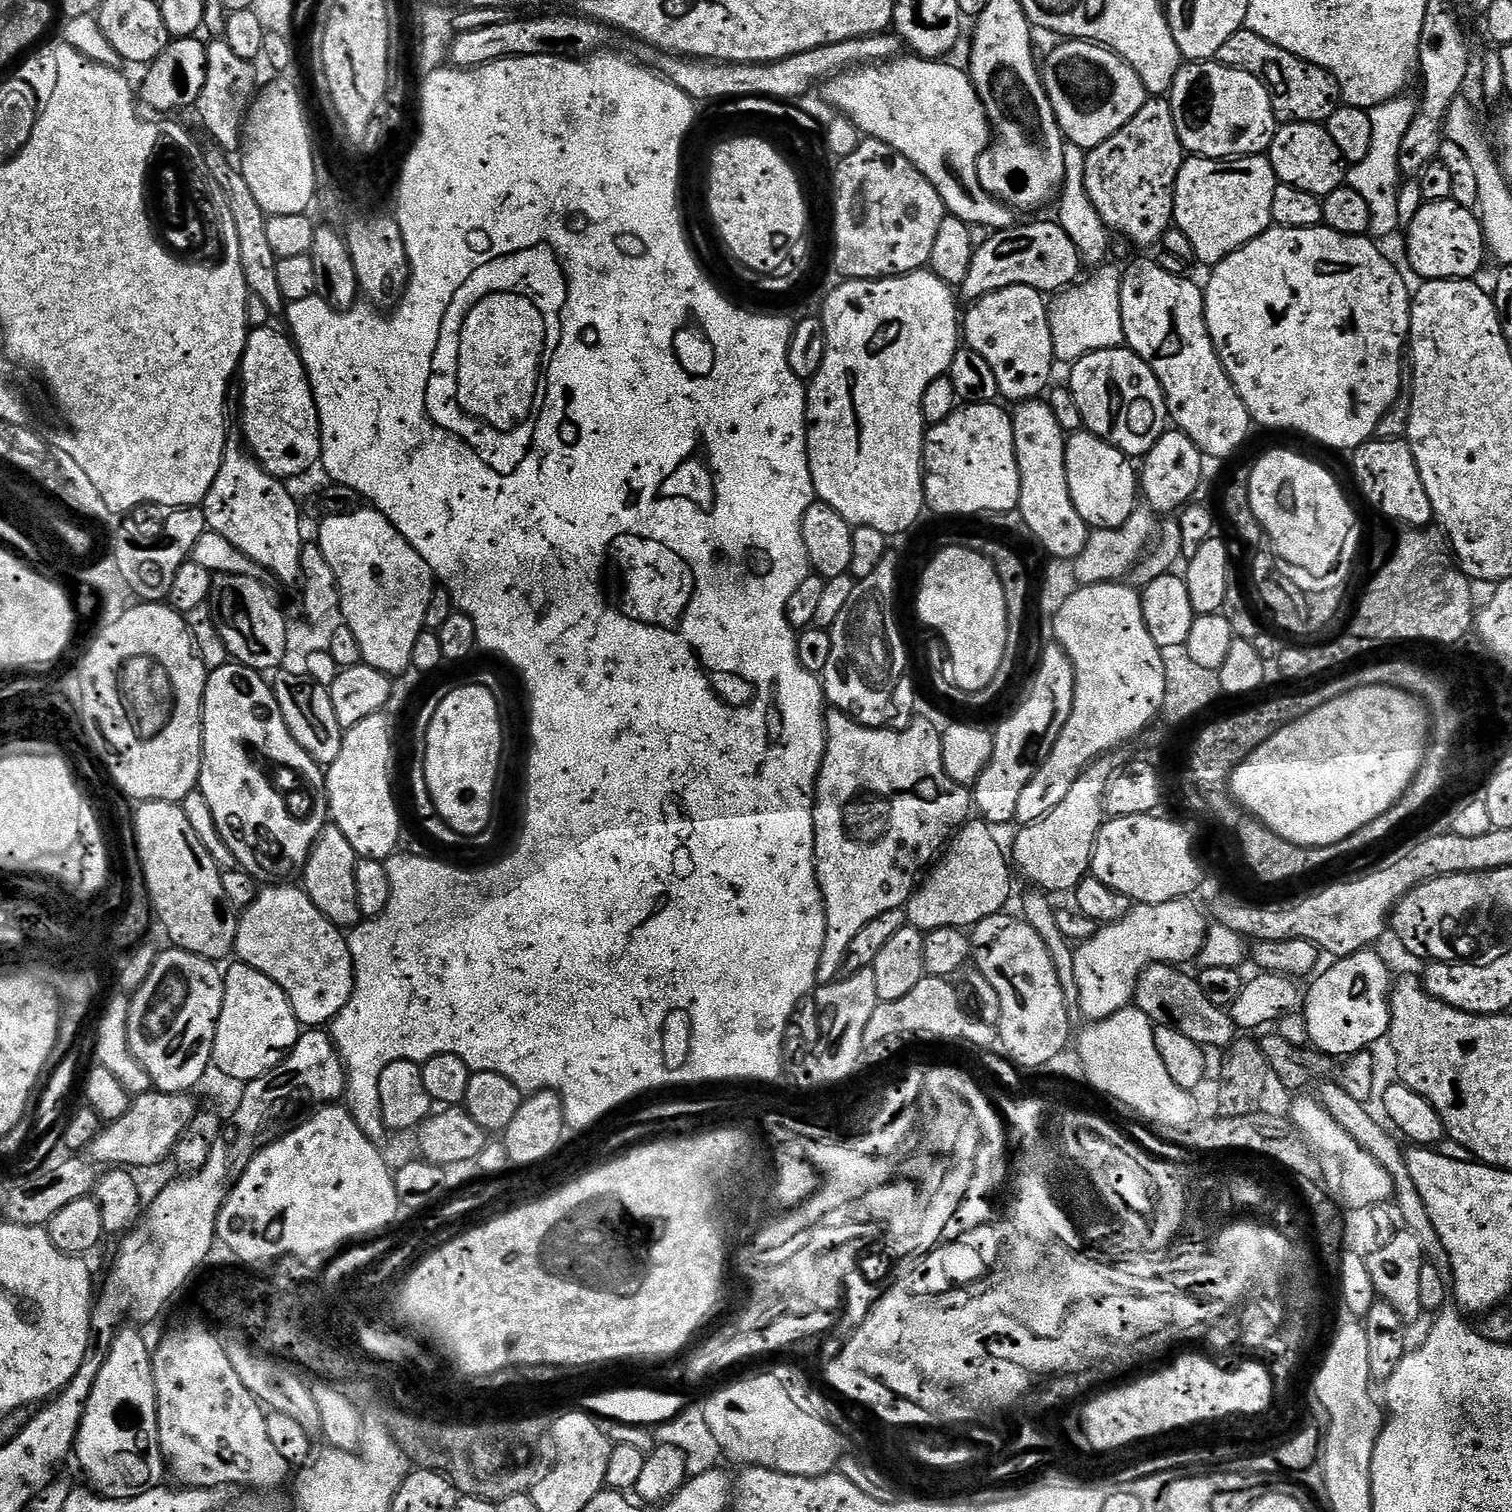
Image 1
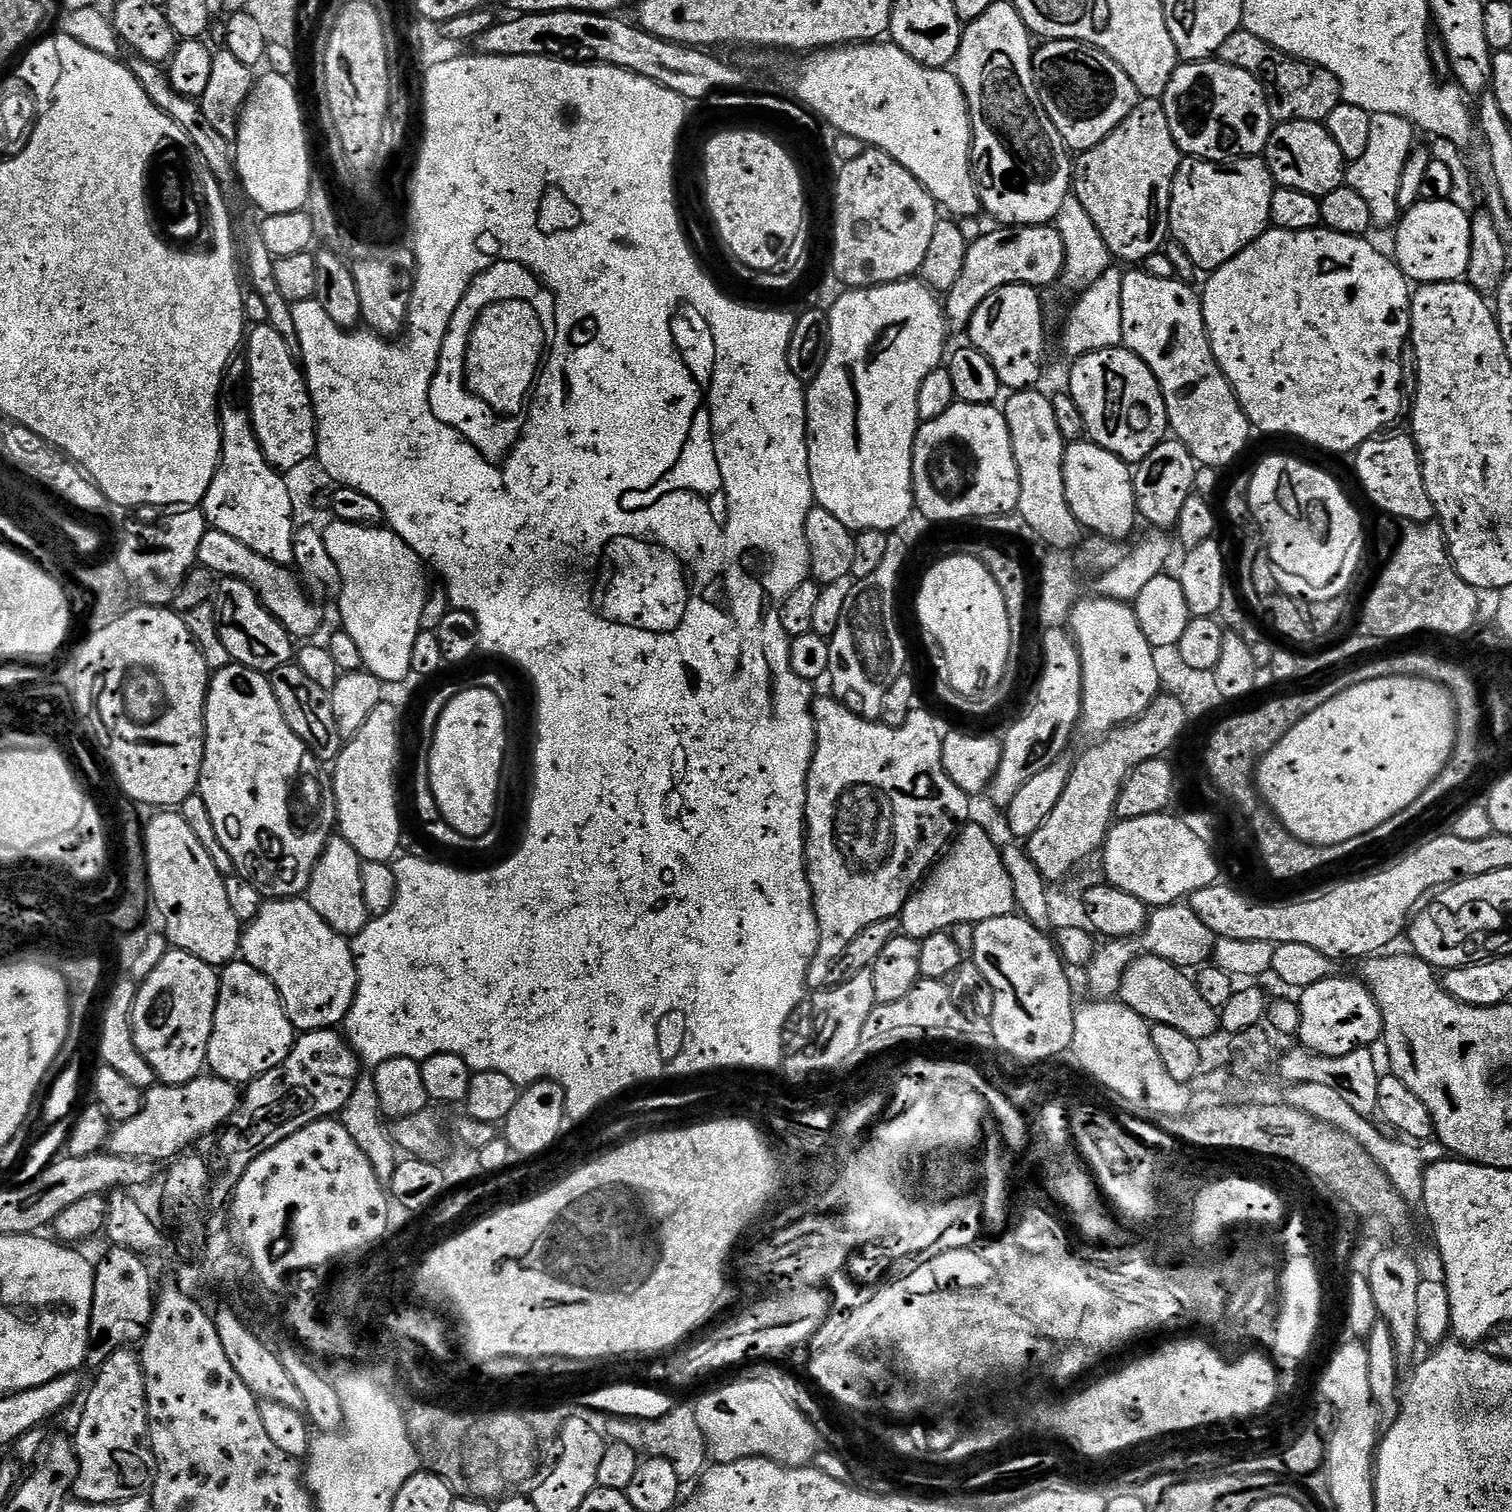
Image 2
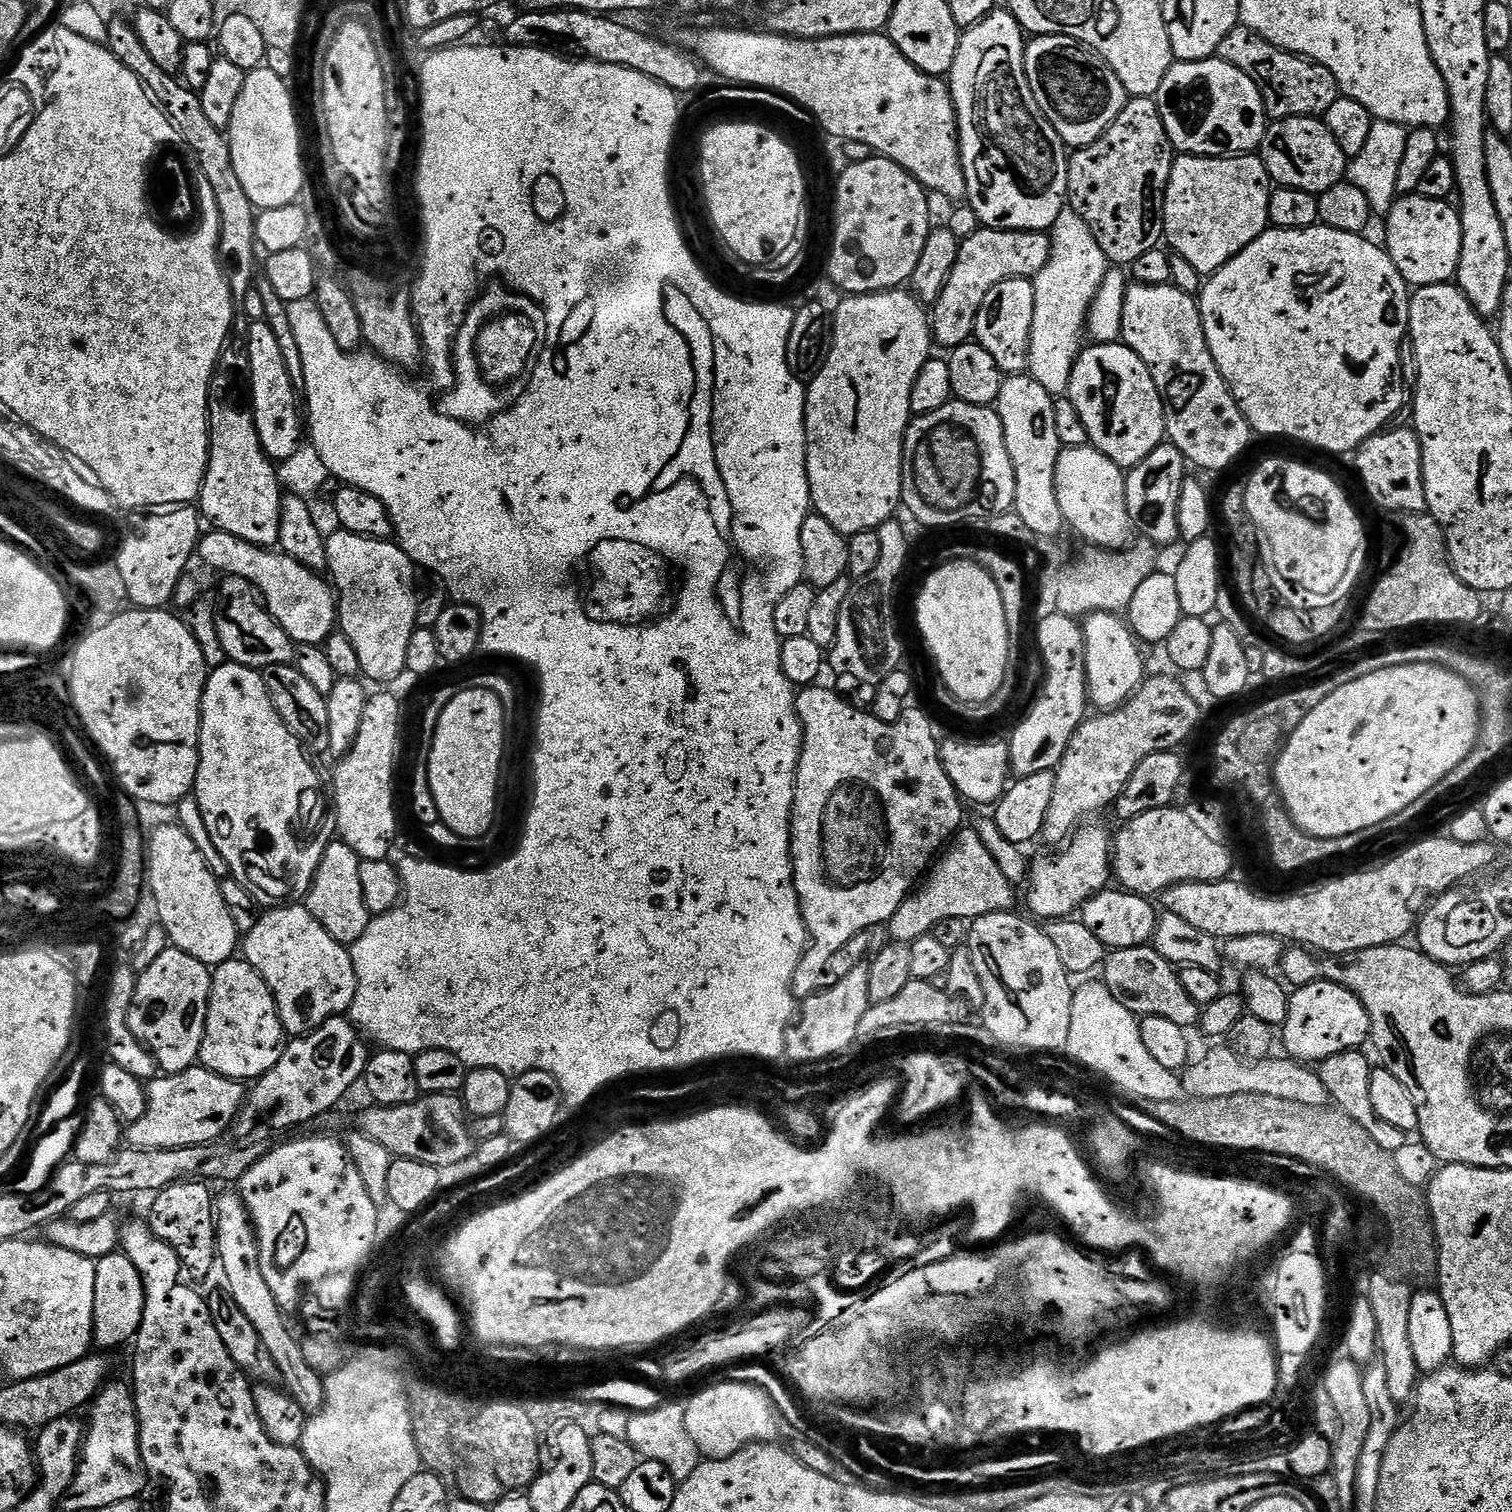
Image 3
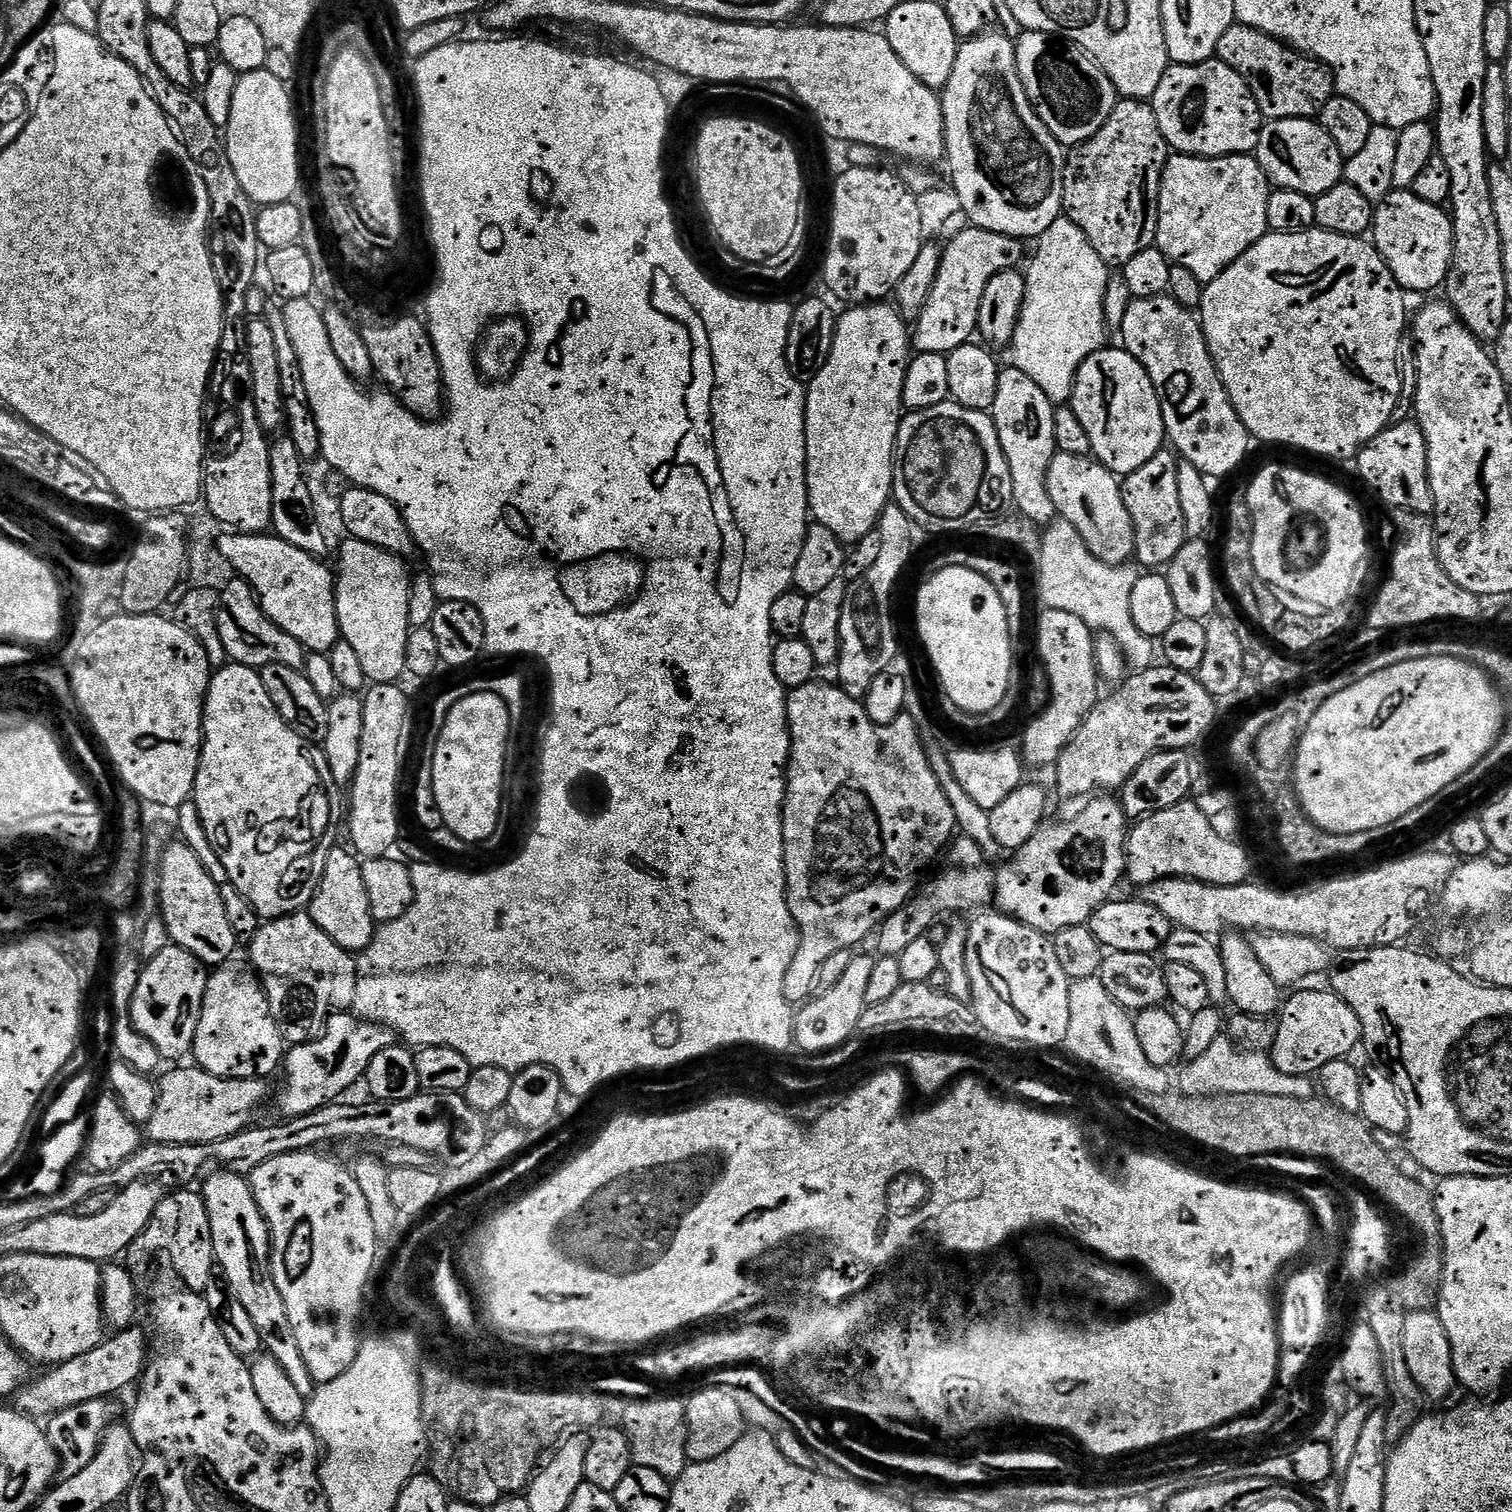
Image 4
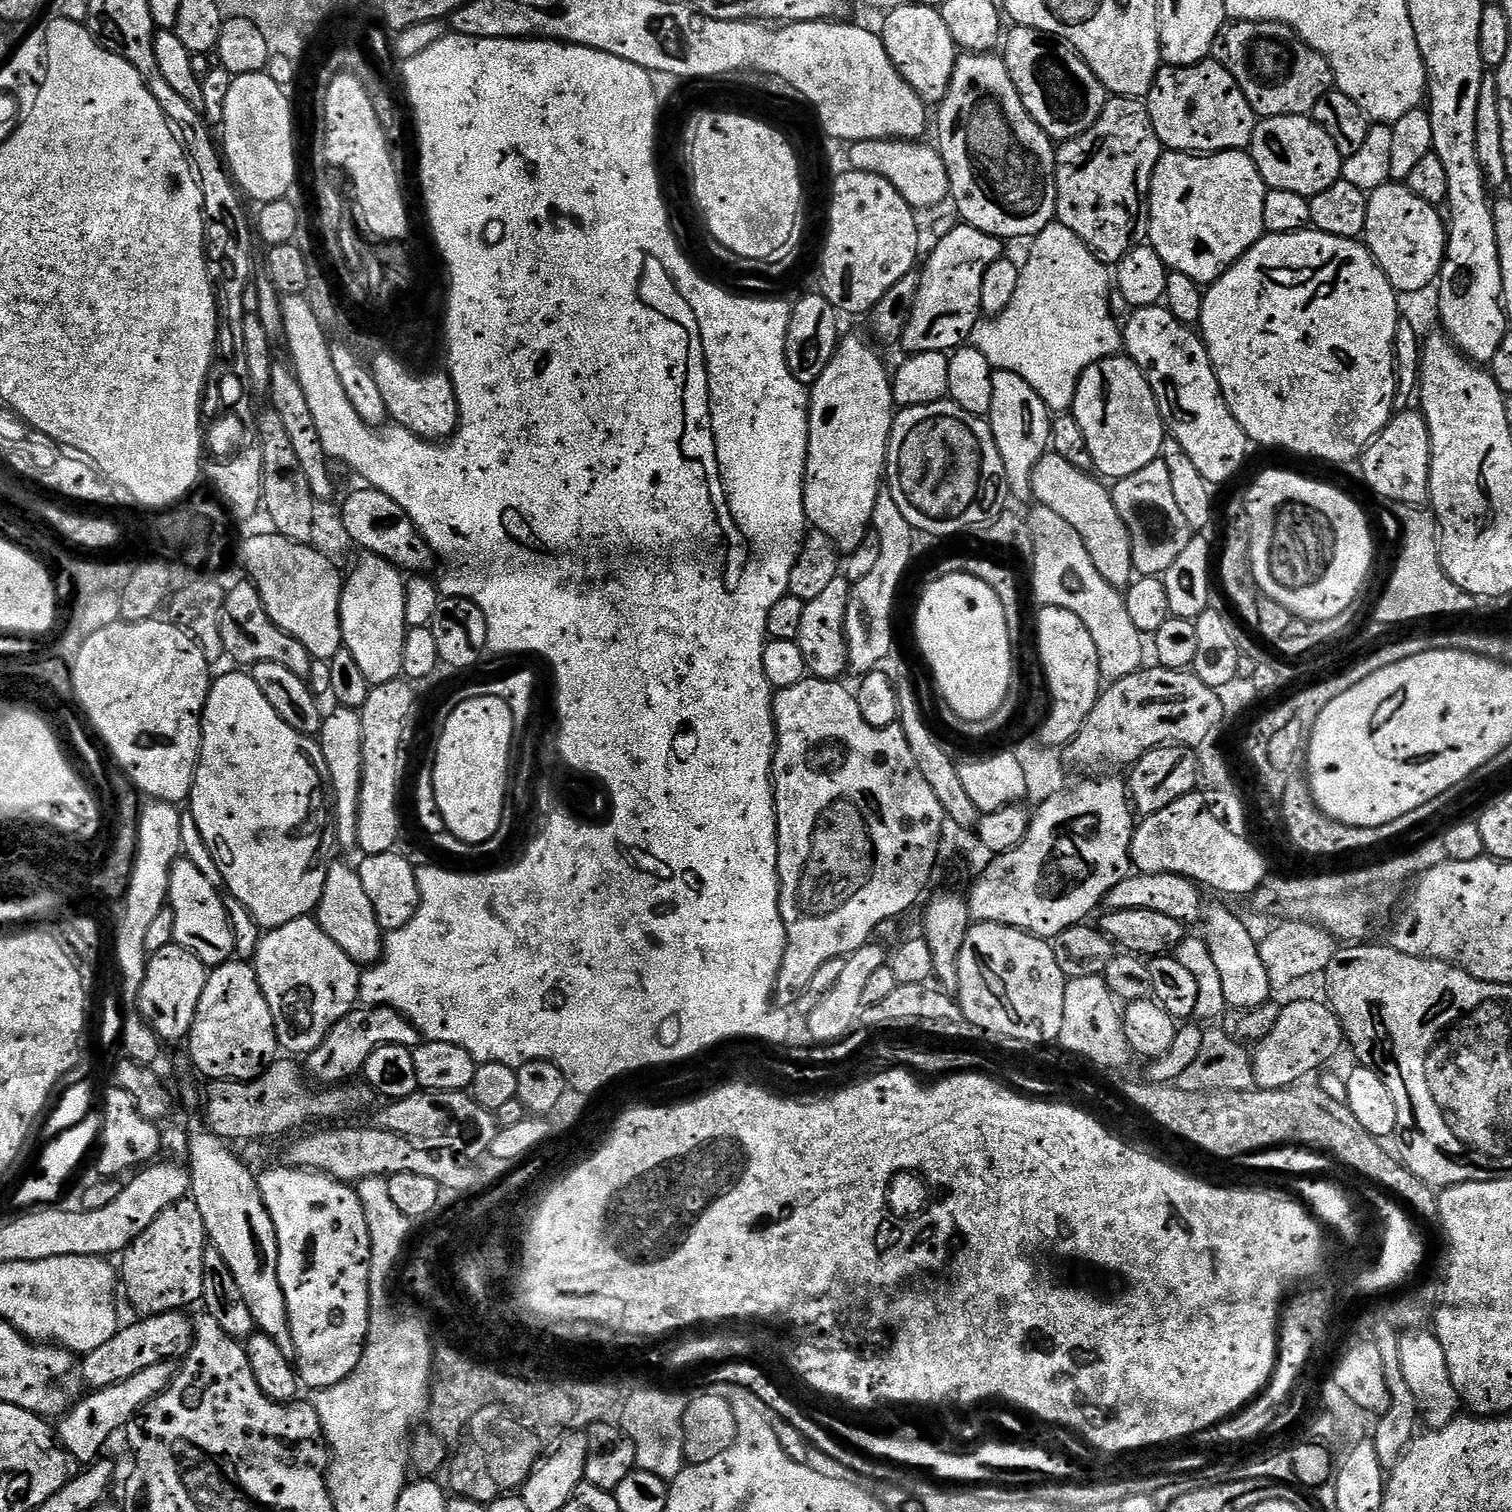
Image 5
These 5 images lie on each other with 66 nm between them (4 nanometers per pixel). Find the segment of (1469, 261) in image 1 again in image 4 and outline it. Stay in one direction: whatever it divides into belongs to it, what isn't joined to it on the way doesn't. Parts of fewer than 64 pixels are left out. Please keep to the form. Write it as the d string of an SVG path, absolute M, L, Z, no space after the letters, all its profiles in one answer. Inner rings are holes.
M1393 190L1375 205L1370 240L1405 293L1432 292L1448 277L1454 242L1451 215L1439 204L1422 202L1410 190Z

